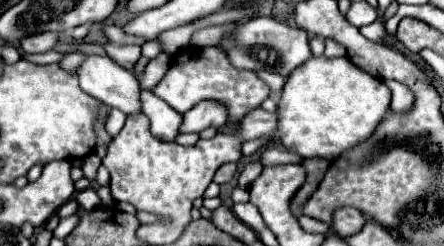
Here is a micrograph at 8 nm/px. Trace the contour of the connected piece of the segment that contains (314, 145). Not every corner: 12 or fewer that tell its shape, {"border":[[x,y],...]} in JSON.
{"border":[[310,58],[278,100],[278,140],[332,162],[368,138],[388,86]]}

